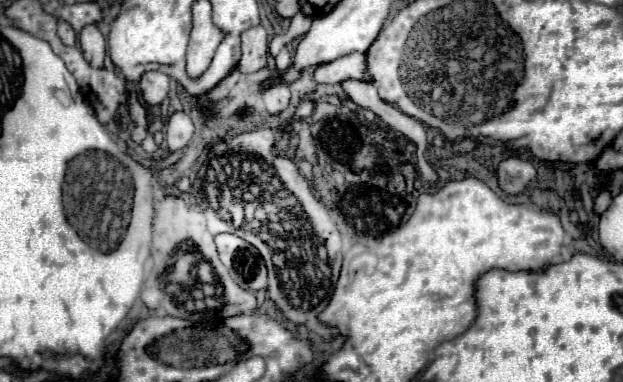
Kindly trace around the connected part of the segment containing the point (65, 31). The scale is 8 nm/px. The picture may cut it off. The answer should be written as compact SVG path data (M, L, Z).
M58 21L58 37L64 45L74 45L76 43L76 31L66 21Z

